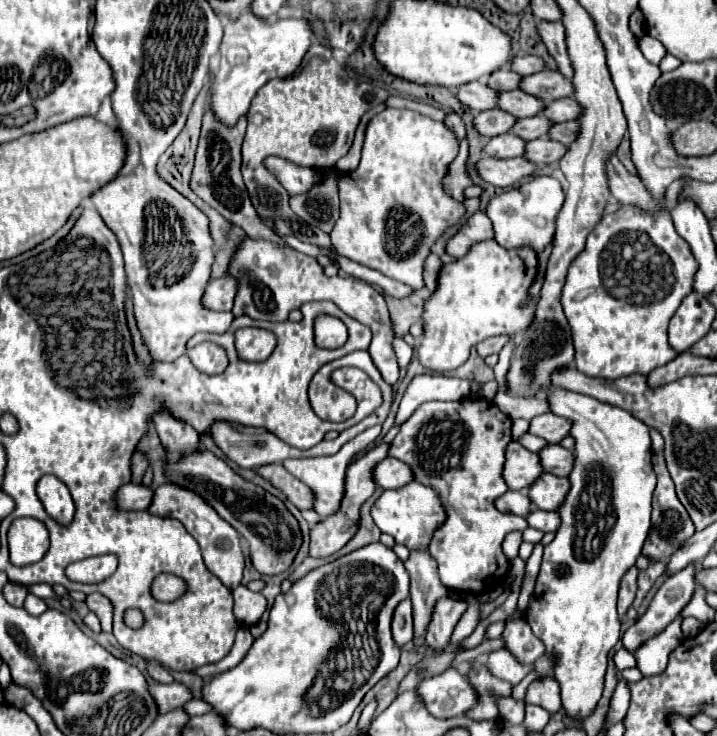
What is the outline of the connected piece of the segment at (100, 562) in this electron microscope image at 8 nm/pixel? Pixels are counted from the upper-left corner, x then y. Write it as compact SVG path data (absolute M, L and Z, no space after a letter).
M100 555L100 557L90 557L76 561L66 567L66 575L72 581L80 583L100 583L106 577L110 577L118 567L118 557L116 555Z

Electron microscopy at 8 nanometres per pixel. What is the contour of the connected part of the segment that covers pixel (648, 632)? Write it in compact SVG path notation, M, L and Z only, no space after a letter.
M694 565L668 577L650 601L648 611L622 635L624 649L636 651L646 639L660 633L670 621L674 621L690 601L694 587Z

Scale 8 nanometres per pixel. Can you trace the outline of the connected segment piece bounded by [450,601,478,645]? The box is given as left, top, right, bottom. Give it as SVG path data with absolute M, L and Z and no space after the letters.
M474 601L474 603L470 603L468 611L466 611L466 613L464 613L464 617L460 619L460 623L456 625L456 629L454 629L454 633L452 633L450 643L452 643L452 645L460 643L464 637L468 637L468 635L474 631L474 627L476 627L476 625L478 625L478 603Z

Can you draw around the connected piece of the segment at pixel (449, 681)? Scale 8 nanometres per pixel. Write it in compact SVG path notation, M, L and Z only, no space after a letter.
M446 669L440 675L424 679L416 693L426 705L428 713L438 719L464 715L476 705L474 689L456 669Z

